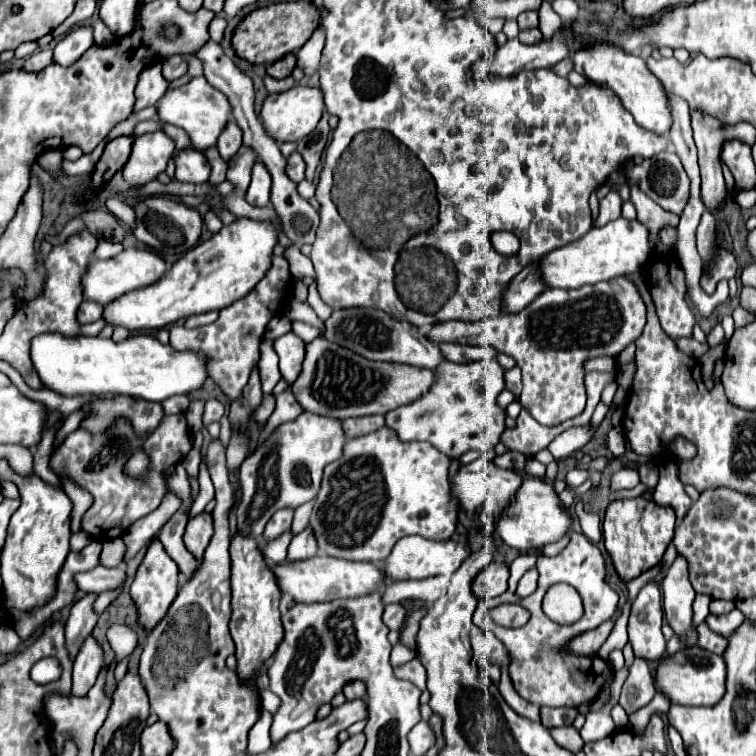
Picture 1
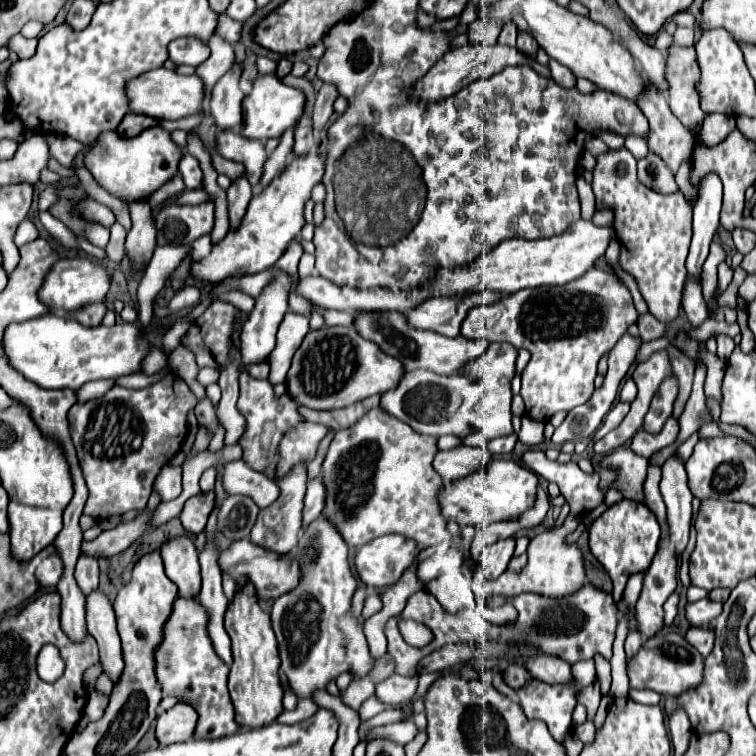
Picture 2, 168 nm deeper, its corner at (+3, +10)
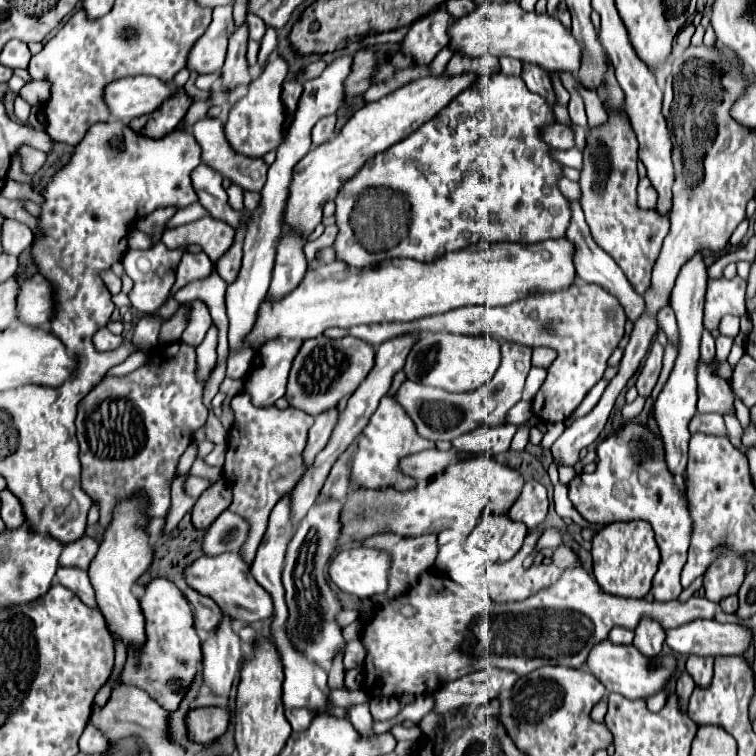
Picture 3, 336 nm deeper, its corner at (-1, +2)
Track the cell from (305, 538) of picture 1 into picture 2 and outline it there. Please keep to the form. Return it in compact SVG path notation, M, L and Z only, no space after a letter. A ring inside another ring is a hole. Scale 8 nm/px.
M317 476L307 482L305 508L303 508L303 526L311 524L323 510L323 478Z

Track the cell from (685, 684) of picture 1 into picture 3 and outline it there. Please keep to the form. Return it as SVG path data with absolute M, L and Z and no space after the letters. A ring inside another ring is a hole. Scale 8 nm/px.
M603 640L591 650L591 656L587 658L585 668L603 682L607 692L619 692L631 700L639 700L639 698L647 700L649 696L661 692L669 684L669 680L675 676L677 658L673 654L665 654L665 656L659 654L659 656L647 658L635 646L619 646L619 644L611 644L611 640Z

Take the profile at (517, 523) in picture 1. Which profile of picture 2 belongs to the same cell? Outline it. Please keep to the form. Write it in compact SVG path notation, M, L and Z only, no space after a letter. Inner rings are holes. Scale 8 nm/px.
M495 458L491 464L471 472L465 478L445 482L441 492L439 492L439 506L449 522L457 522L459 526L475 526L483 528L491 522L499 520L513 520L531 504L535 502L535 492L537 492L539 480L537 474L531 472L529 468L513 462L513 460L499 460Z

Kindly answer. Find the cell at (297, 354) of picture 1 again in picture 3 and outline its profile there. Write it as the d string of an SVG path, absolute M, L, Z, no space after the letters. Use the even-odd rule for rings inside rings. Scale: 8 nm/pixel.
M275 338L259 348L249 372L251 380L245 380L245 392L255 406L271 406L277 398L285 396L287 376L301 344L303 340Z

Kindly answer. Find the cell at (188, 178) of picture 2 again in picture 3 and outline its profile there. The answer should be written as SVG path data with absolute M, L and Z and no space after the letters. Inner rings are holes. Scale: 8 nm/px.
M199 164L193 172L191 172L191 182L193 188L199 196L199 204L203 208L207 208L207 212L217 218L217 220L225 220L227 224L233 224L233 228L237 228L243 218L245 212L237 212L231 210L227 204L227 194L221 186L223 176L219 172L215 172L213 168L209 168L207 164Z

